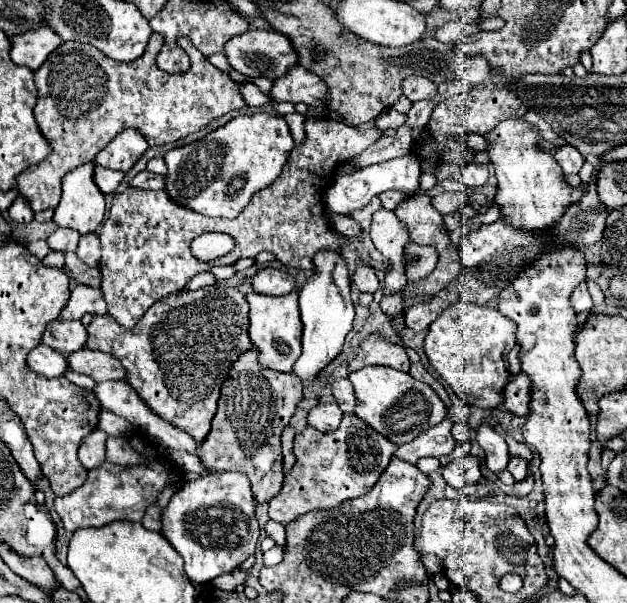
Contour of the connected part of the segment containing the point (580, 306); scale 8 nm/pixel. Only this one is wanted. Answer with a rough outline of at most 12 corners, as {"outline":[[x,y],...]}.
{"outline":[[585,281],[575,287],[569,303],[577,313],[593,307]]}

